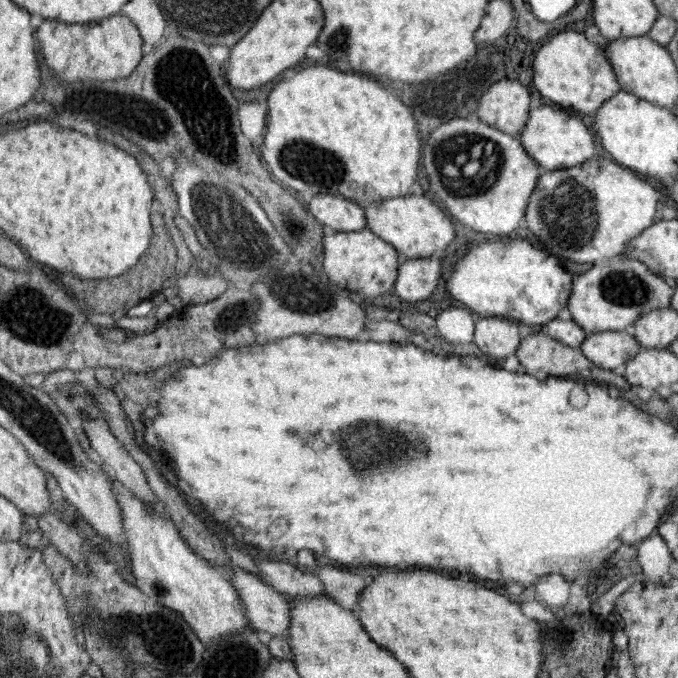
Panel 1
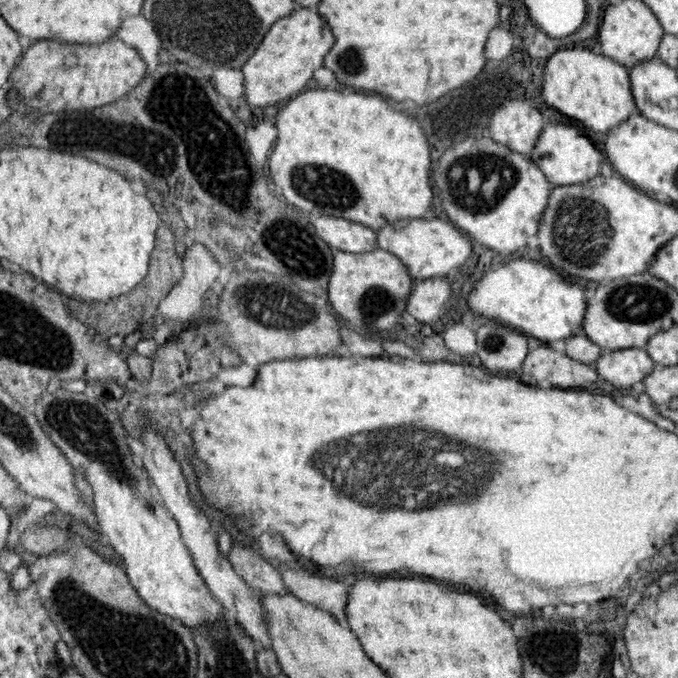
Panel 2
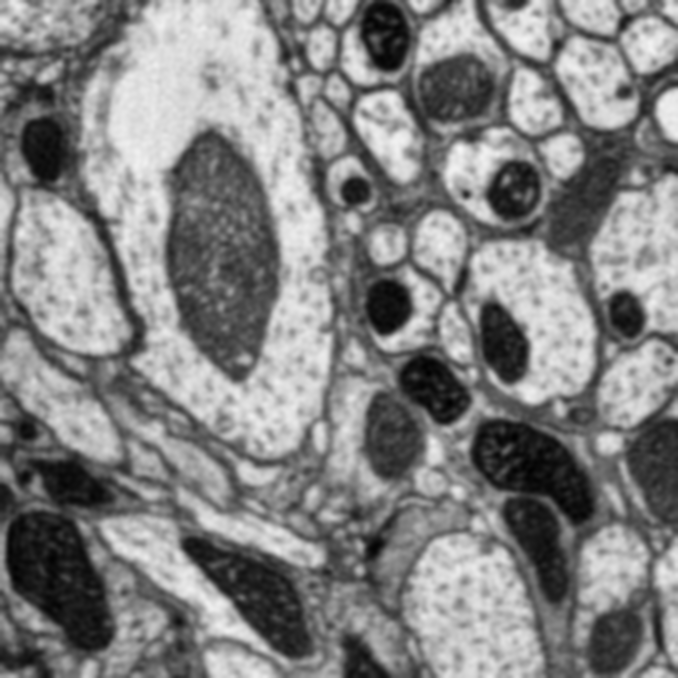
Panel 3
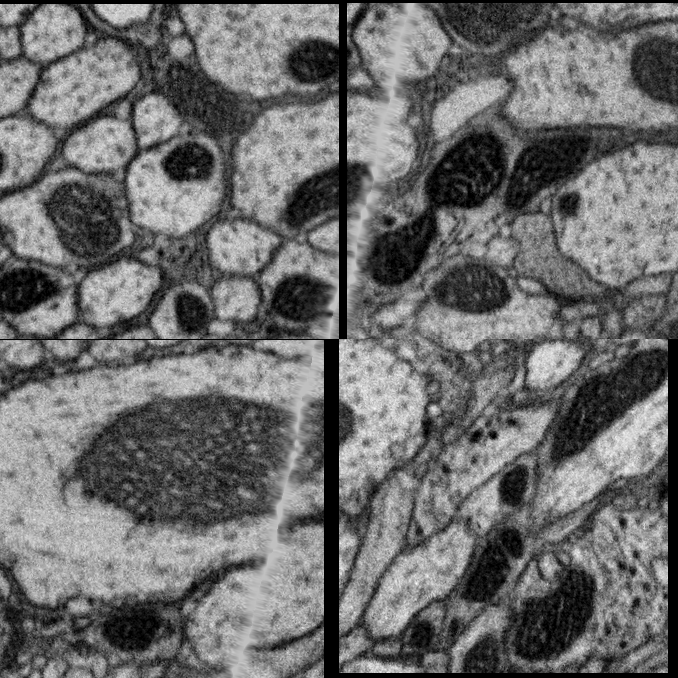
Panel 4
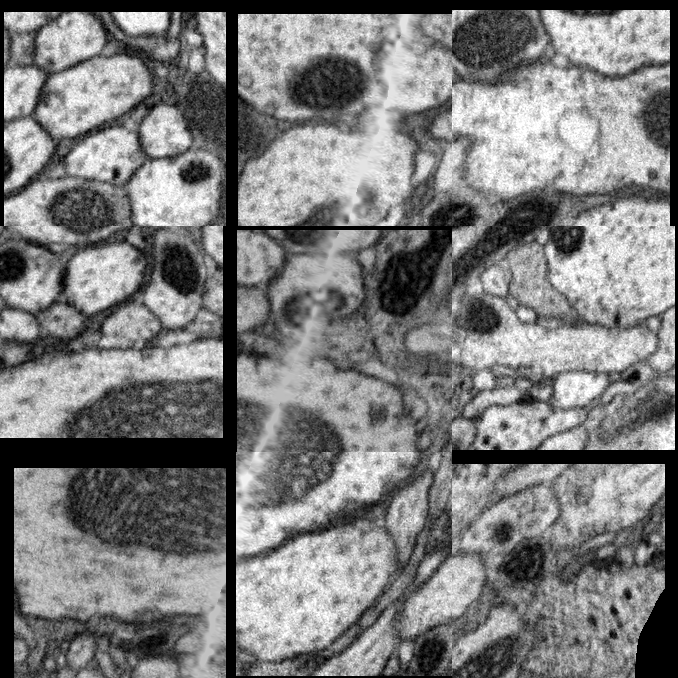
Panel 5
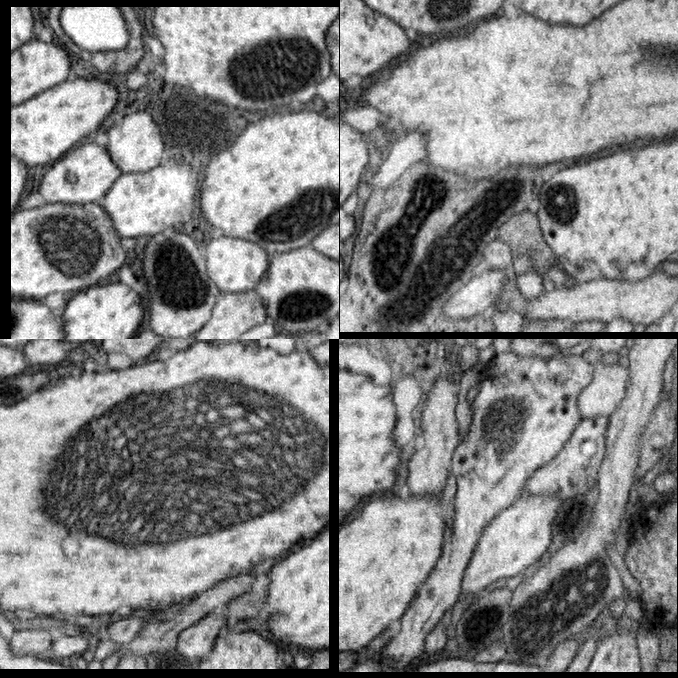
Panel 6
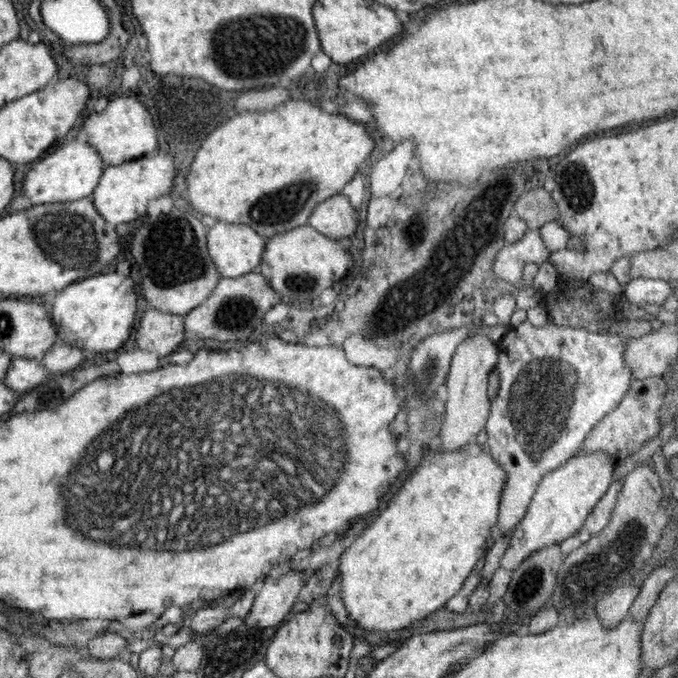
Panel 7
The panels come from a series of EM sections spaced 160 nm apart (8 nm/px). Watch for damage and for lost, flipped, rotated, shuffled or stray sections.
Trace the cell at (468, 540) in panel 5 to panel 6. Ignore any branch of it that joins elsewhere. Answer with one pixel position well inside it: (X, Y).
(574, 470)

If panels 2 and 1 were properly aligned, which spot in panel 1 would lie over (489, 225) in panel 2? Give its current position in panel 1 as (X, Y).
(486, 211)

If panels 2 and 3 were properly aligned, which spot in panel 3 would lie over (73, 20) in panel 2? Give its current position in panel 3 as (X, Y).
(676, 607)

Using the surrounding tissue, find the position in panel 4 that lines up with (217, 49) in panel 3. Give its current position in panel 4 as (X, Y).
(26, 450)

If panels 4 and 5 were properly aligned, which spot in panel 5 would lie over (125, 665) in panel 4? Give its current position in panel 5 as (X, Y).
(126, 676)

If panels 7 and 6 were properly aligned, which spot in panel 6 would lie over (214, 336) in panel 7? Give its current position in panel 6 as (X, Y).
(184, 340)

